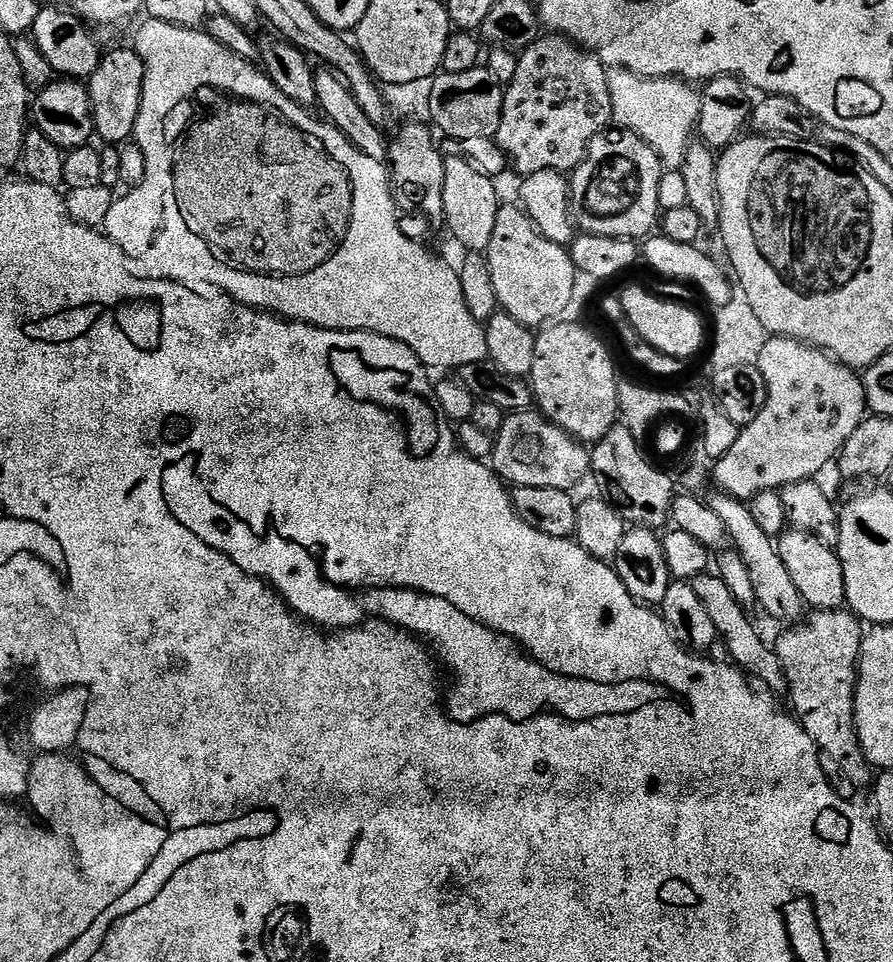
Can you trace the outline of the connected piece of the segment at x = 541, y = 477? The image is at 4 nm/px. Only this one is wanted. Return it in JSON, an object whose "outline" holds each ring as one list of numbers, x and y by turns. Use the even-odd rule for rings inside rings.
{"outline":[[532,410,505,415,502,430,496,433,494,441,491,467,501,480,518,488,546,486,567,492,582,483,592,467,589,449,581,441,567,436,558,425]]}

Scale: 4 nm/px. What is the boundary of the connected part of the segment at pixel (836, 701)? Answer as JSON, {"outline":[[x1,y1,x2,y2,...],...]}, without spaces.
{"outline":[[816,610,803,622,781,632,784,633,774,644,774,651,784,671,787,691,792,691,791,711,829,765,832,763,854,787,864,788,867,784,869,787,874,780,874,769,856,733,861,621,848,610]]}

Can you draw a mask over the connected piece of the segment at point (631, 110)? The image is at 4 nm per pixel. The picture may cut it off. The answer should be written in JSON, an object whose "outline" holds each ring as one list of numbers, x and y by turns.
{"outline":[[623,66,608,68,608,85,610,86,610,106,612,107,612,120,615,127,625,128,642,137,658,154,661,167,667,171,679,171,684,164,686,150,691,143,695,128,699,123,701,114,701,98,703,93,691,83,679,78,667,76,639,76]]}

